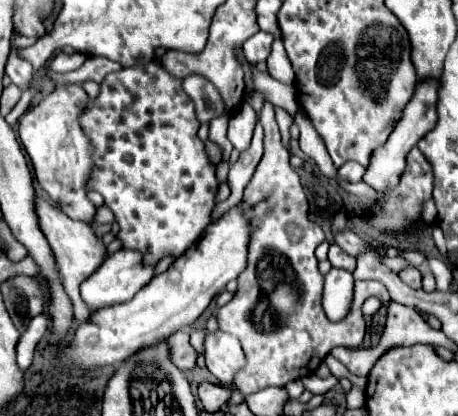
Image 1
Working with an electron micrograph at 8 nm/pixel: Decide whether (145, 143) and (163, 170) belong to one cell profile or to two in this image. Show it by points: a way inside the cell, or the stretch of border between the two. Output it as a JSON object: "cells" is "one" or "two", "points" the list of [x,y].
{"cells":"one","points":[[152,156]]}

